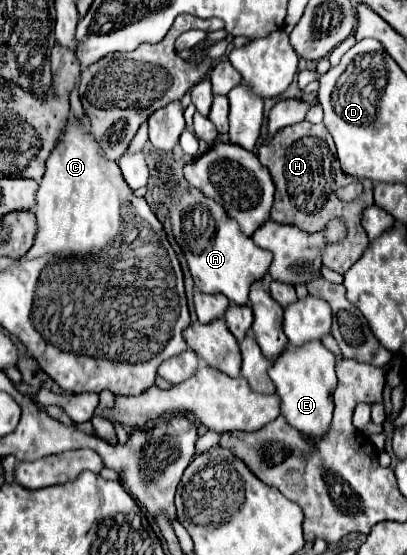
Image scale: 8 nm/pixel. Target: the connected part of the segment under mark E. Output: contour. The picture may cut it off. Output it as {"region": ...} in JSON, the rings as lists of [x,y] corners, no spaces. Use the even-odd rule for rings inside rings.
{"region":[[[308,342],[308,346],[288,348],[280,358],[274,360],[268,370],[272,382],[276,384],[276,392],[282,400],[282,416],[286,422],[298,432],[314,438],[322,438],[330,430],[332,420],[332,394],[336,390],[336,370],[334,370],[334,354],[322,346],[322,342]]]}

